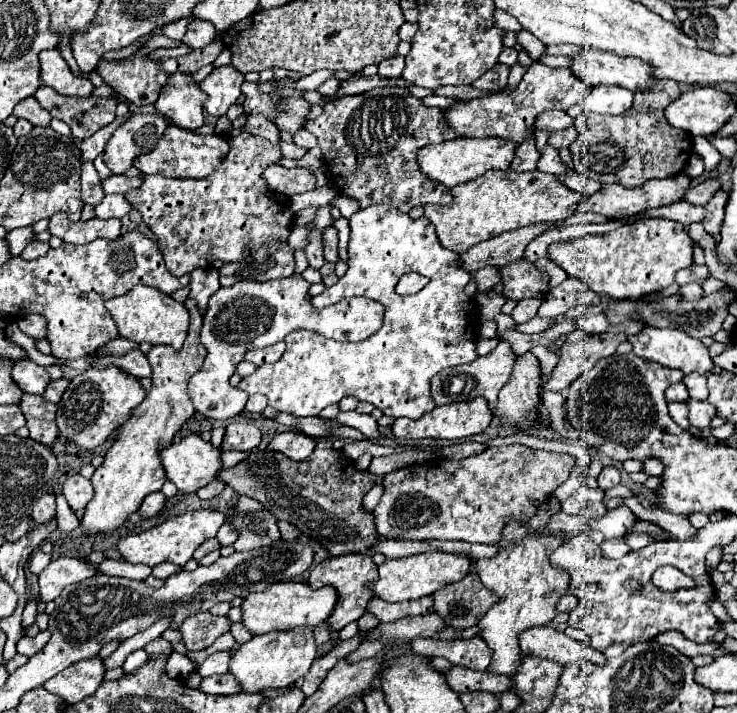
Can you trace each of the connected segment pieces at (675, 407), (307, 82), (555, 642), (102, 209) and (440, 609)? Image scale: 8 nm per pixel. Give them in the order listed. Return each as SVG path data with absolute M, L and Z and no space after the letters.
M674 402L674 404L668 404L668 410L670 410L670 416L674 418L674 422L682 428L688 428L690 422L688 422L688 404L686 402Z
M316 70L314 74L310 76L302 76L298 82L296 82L296 88L298 90L316 90L324 80L328 80L332 76L330 70Z
M538 626L524 630L520 634L520 650L522 654L548 658L562 666L572 662L586 662L586 660L594 664L604 664L606 660L602 652L578 640L568 638L564 632L558 632L552 626Z
M106 194L102 198L100 204L96 204L94 212L96 212L96 218L100 220L108 220L108 218L122 218L126 216L128 212L132 210L132 206L128 204L128 200L120 194Z
M470 572L460 582L448 584L434 594L434 610L452 628L470 628L484 618L500 598L482 586L476 572Z

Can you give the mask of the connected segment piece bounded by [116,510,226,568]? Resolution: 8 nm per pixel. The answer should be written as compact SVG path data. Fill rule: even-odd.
M196 510L196 512L186 512L180 516L174 516L150 530L144 530L140 534L132 534L126 538L120 538L116 544L116 550L120 554L122 562L132 562L132 564L146 564L154 568L160 562L172 562L178 566L184 566L194 550L208 538L214 538L220 526L224 524L224 514L214 512L214 510Z

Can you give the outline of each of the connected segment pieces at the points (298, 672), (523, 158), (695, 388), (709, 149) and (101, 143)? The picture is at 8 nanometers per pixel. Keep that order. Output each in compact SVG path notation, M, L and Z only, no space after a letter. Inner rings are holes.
M308 626L300 630L284 630L270 632L262 636L252 636L252 640L244 642L230 660L230 672L242 684L244 692L260 692L264 688L284 688L304 678L316 660L316 644L314 632Z
M530 136L530 138L526 138L526 140L518 146L516 158L514 158L514 162L512 162L512 170L516 170L516 172L534 170L538 158L540 158L540 152L536 150L536 140L534 140L534 136Z
M688 374L688 376L684 376L682 384L688 388L688 394L690 394L692 400L706 400L706 398L708 398L706 376L700 376L700 374Z
M694 138L694 152L704 158L704 176L710 176L720 164L720 152L710 142L706 142L706 138Z
M116 118L114 120L114 126L110 124L110 126L104 126L104 128L100 128L98 132L92 134L91 137L86 138L80 143L80 151L81 151L81 159L86 162L86 160L94 160L98 154L102 154L102 150L104 150L104 146L106 146L106 142L108 142L108 138L110 138L110 134L124 122L126 118Z

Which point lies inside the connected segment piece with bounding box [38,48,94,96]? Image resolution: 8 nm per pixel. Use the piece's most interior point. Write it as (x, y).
(54, 72)

